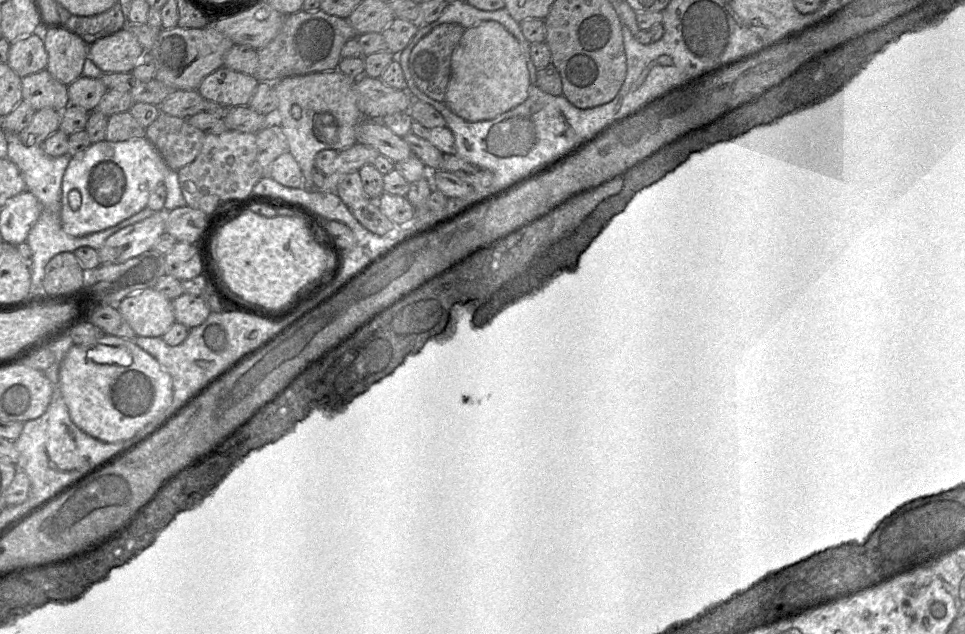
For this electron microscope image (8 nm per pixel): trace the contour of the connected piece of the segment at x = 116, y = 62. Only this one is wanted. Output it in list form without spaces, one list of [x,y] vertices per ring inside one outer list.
[[[125,28],[88,46],[88,57],[103,73],[131,72],[146,51]]]

